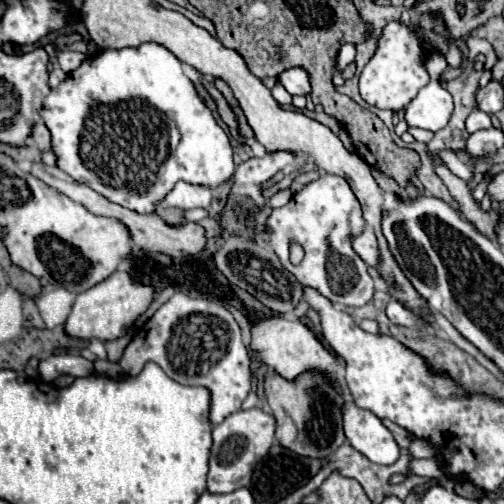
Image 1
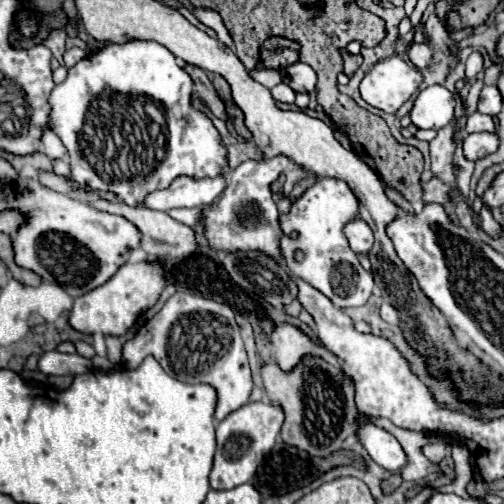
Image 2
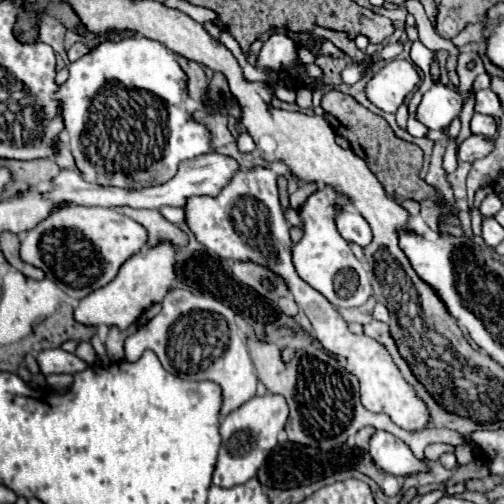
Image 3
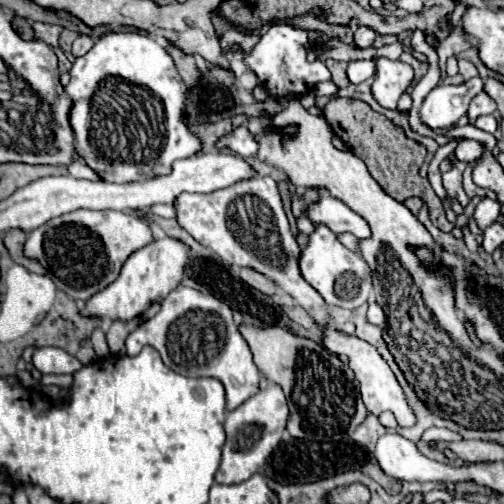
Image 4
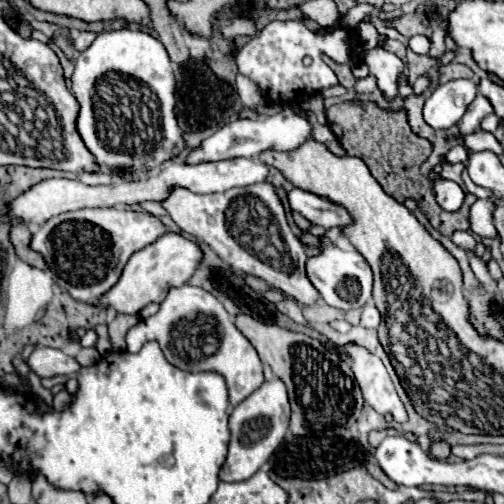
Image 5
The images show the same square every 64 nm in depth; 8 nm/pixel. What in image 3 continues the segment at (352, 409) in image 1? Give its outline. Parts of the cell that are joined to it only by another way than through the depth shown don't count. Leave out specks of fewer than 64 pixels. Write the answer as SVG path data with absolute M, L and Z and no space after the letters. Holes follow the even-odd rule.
M376 430L370 436L370 456L380 470L394 476L410 476L426 470L426 464L416 460L402 440L384 430Z

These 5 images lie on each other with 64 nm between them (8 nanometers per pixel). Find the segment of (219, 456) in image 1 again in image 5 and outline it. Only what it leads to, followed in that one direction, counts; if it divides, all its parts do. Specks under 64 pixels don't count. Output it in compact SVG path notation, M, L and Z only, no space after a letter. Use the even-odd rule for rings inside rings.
M274 378L272 382L264 382L256 392L252 392L246 400L242 400L238 406L232 408L228 420L228 428L230 428L228 456L220 468L222 482L248 480L272 456L272 452L278 448L278 444L282 442L288 430L286 412L290 416L288 394L284 382L278 378Z

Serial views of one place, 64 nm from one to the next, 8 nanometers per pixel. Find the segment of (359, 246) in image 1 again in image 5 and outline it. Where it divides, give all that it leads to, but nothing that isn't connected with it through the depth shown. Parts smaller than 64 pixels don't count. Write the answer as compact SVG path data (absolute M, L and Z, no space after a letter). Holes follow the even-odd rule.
M294 188L292 192L288 192L288 200L292 210L298 210L306 220L310 220L316 226L330 230L334 226L346 228L348 224L352 224L352 216L348 216L348 212L340 208L340 204L328 204L328 200L320 200L320 196L312 196L312 192Z

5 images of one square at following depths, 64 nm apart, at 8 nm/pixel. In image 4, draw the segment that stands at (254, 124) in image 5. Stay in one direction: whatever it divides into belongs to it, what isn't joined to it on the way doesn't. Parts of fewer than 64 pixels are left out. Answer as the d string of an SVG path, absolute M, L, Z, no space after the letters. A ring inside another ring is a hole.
M240 126L240 128L232 130L228 136L224 136L224 138L216 144L216 148L224 148L224 146L228 146L230 150L234 150L234 152L236 152L238 156L242 156L242 158L246 158L246 156L256 156L256 152L258 152L258 144L256 144L254 136L248 132L246 126Z

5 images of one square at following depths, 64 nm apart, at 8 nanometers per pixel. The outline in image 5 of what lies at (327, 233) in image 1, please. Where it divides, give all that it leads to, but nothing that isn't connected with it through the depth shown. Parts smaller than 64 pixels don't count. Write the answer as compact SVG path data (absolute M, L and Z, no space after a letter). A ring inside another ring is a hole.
M320 236L318 250L320 254L310 256L306 260L306 274L308 280L314 284L314 288L320 292L320 296L324 298L324 302L340 310L362 308L372 296L372 270L368 268L364 256L360 256L356 250L338 248L328 236Z

